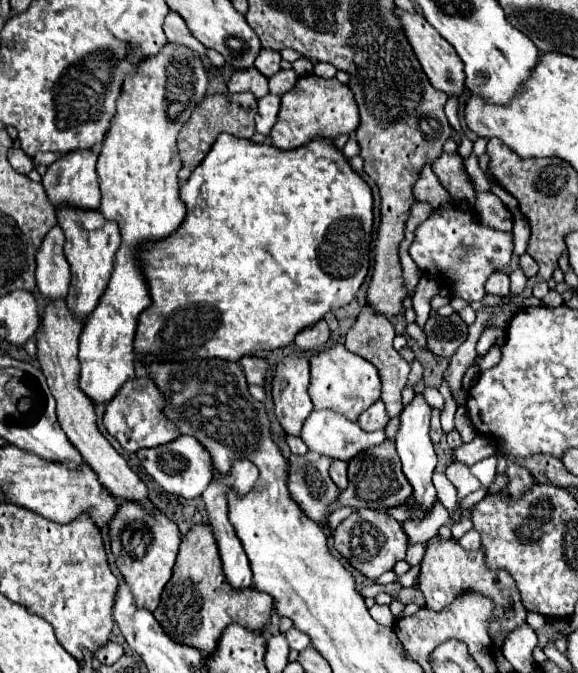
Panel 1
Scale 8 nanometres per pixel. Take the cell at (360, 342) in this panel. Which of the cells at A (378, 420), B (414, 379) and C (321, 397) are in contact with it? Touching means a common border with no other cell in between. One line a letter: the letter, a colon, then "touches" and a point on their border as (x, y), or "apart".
A: touches (385, 409)
B: touches (408, 374)
C: touches (369, 362)

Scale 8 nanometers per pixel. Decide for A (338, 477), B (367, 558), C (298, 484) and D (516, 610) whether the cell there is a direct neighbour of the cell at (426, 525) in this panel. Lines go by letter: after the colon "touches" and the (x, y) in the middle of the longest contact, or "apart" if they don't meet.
A: apart
B: touches (404, 534)
C: apart
D: touches (430, 538)

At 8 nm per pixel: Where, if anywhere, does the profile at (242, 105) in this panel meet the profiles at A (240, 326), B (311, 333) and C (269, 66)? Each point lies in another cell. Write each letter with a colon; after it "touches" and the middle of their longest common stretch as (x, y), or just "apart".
A: touches (209, 151)
B: apart
C: apart

